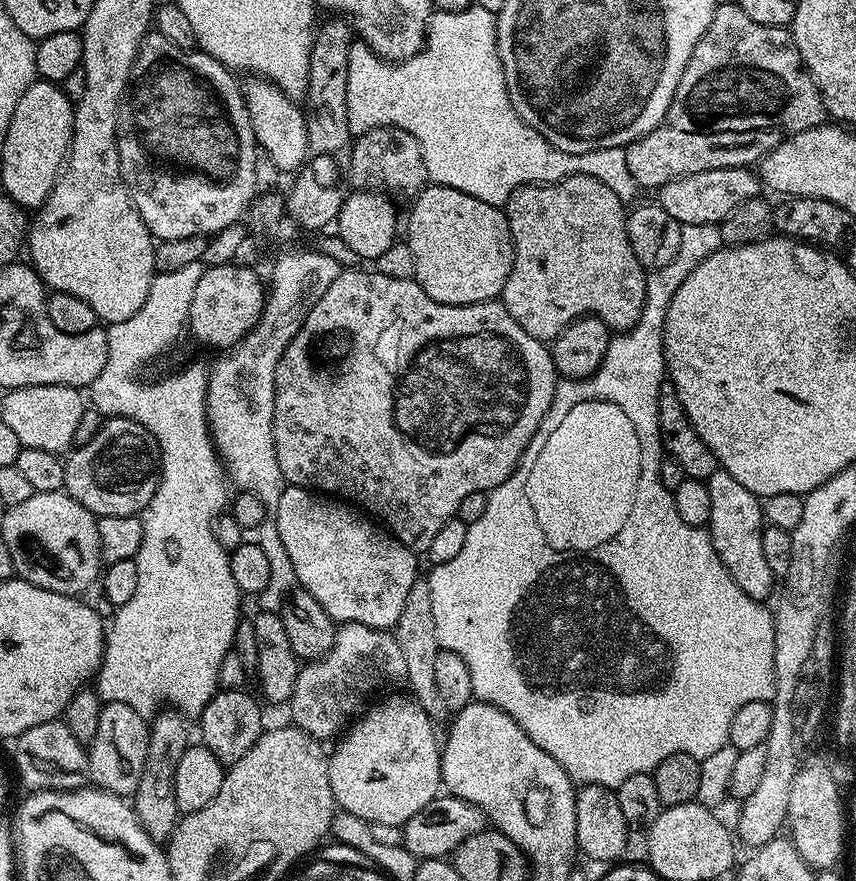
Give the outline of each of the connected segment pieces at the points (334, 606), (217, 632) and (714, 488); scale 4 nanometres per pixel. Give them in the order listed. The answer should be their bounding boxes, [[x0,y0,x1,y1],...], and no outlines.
[[274,486,418,629],[90,262,242,718],[706,470,774,601]]

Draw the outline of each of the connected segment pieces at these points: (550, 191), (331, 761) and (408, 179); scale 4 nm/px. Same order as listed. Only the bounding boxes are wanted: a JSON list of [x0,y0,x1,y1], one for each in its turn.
[[502,176,648,342],[328,695,442,826],[346,128,429,196]]

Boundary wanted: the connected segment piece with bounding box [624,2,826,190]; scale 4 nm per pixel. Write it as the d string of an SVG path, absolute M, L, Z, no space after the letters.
M720 2L717 3L716 13L712 16L706 34L702 34L698 46L694 46L694 54L690 54L690 62L686 62L686 70L682 70L678 90L674 94L662 122L654 130L650 130L645 136L638 138L624 149L626 166L630 170L634 182L641 189L659 190L662 185L669 184L671 180L677 180L677 178L686 174L698 174L699 172L718 170L719 168L743 168L755 165L766 153L777 148L787 136L793 136L802 130L817 128L818 125L825 123L825 120L826 113L820 91L817 90L815 82L812 81L812 76L808 73L802 58L798 54L796 44L792 41L791 31L788 28L762 26L762 22L754 22L754 18L749 18L734 2L728 2L728 4Z

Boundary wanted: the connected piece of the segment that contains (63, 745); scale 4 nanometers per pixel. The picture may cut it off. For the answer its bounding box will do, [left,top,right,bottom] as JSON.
[12,719,89,793]

